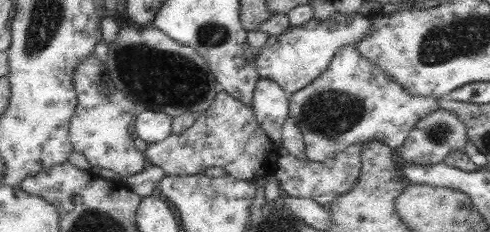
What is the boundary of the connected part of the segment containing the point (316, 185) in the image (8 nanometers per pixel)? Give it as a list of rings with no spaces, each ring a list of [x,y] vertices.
[[[354,144],[354,146],[344,148],[336,156],[324,160],[324,162],[302,162],[298,158],[290,156],[280,146],[278,148],[276,170],[274,170],[272,176],[276,176],[282,196],[288,196],[288,198],[306,198],[306,200],[314,200],[314,202],[318,202],[322,206],[328,206],[338,196],[344,196],[346,192],[350,192],[350,188],[356,184],[356,180],[360,176],[360,166],[362,166],[360,152],[362,152],[362,146]]]

